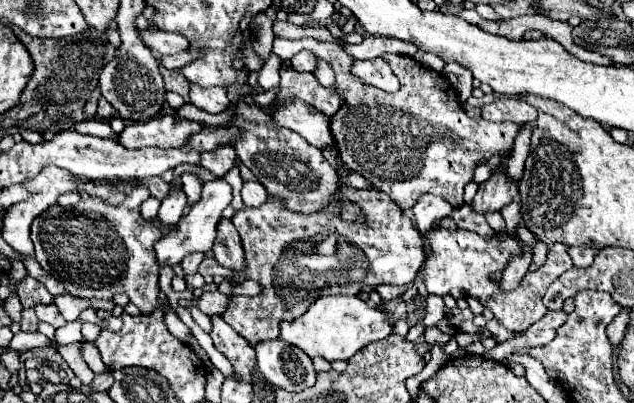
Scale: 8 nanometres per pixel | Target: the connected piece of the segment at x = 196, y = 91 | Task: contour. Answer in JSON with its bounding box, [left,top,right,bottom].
[189,84,231,114]

